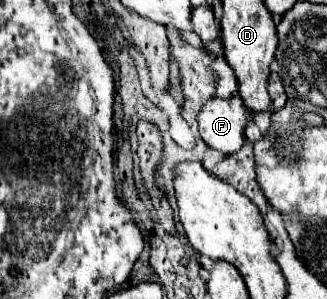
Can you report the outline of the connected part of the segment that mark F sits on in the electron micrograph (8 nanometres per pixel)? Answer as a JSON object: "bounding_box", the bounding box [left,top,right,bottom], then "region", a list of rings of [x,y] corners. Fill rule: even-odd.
{"bounding_box":[197,96,251,156],"region":[[[239,96],[227,100],[211,98],[197,116],[199,134],[209,148],[219,150],[225,156],[233,154],[243,146],[249,116],[251,114],[245,110]]]}

